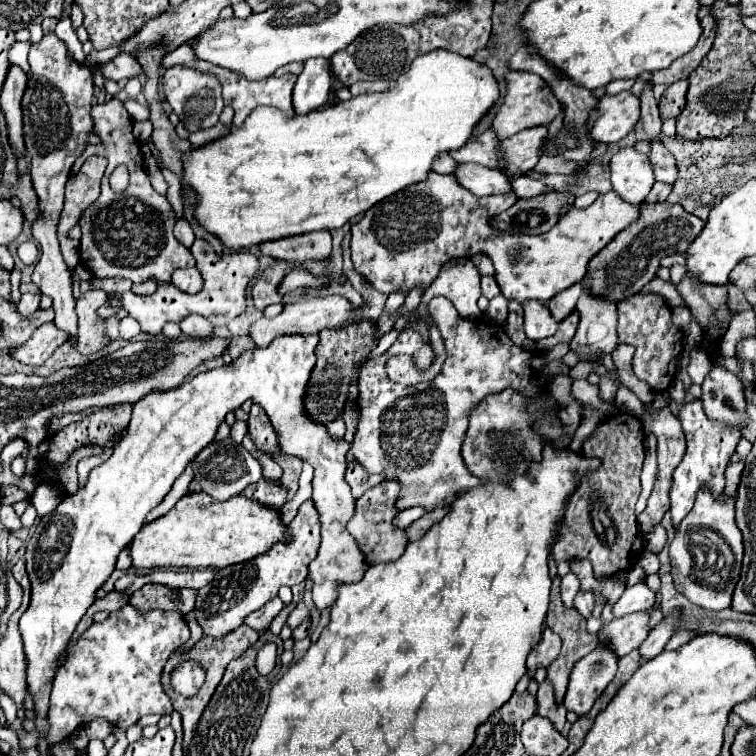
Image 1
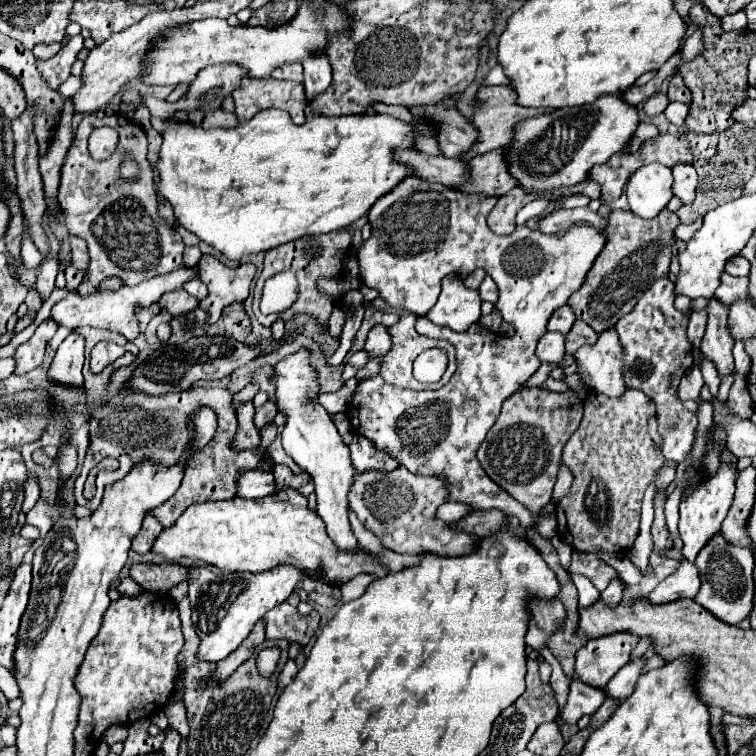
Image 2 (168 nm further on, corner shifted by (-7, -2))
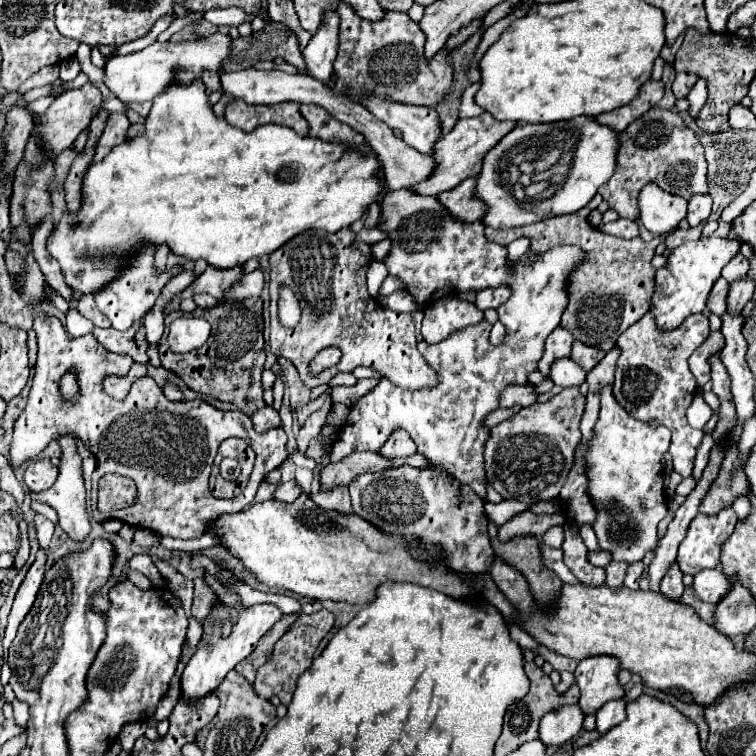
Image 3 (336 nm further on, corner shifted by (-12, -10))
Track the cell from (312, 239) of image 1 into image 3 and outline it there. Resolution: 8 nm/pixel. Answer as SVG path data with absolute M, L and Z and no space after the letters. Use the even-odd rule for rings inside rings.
M372 260L372 264L370 264L370 268L368 268L368 292L370 292L370 296L378 296L378 290L380 290L380 284L382 284L382 280L386 278L386 266L382 264L382 262L378 262L378 260Z

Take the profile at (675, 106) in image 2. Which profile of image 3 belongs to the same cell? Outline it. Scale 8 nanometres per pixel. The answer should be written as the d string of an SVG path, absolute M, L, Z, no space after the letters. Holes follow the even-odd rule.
M700 78L694 88L690 90L690 94L686 96L688 98L688 116L692 118L698 118L698 112L704 108L706 104L706 82Z

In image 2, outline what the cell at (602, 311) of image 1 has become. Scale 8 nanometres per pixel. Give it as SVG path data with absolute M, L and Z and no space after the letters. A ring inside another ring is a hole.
M607 330L599 334L597 344L583 346L575 354L577 372L579 376L597 392L609 398L621 398L623 388L623 374L621 374L621 360L623 350L615 336L615 330Z

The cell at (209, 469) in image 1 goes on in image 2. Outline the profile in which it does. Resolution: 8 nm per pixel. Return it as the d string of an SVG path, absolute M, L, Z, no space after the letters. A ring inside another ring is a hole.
M247 470L239 478L239 492L237 496L241 498L265 498L275 492L275 478L273 472L263 472L263 470Z

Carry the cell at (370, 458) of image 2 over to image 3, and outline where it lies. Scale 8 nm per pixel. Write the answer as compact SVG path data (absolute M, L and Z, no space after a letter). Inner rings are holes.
M396 430L378 452L380 452L380 456L388 456L388 460L408 458L408 456L416 454L416 444L404 430Z

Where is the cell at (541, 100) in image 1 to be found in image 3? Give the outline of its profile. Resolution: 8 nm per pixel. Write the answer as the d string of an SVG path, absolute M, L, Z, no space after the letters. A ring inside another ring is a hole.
M484 112L476 118L458 120L454 130L448 132L434 148L434 158L438 162L438 168L434 170L434 174L428 180L412 186L412 190L418 192L418 194L426 194L426 196L438 196L440 192L454 188L462 180L466 180L470 176L478 176L480 168L482 168L482 162L484 162L484 156L494 148L494 144L498 144L514 128L516 128L516 122L496 120L488 112Z

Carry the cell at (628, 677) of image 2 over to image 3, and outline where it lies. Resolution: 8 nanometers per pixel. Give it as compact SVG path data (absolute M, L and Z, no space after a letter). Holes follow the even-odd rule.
M626 698L610 700L596 712L596 728L600 734L604 734L612 726L620 724L624 718L626 718Z

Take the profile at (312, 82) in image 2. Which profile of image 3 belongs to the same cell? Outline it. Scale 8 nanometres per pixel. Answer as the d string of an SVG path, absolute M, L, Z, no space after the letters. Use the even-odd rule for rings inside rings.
M334 12L326 14L324 24L310 38L308 46L302 50L306 60L308 76L320 80L322 84L330 84L332 80L332 64L336 60L336 38L338 38L338 16Z

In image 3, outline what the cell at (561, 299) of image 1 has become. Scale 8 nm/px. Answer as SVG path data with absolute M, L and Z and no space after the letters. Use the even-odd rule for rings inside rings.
M556 328L548 338L546 338L546 350L544 356L538 362L538 368L544 376L548 376L548 368L554 360L570 356L570 348L572 348L572 334L566 328Z

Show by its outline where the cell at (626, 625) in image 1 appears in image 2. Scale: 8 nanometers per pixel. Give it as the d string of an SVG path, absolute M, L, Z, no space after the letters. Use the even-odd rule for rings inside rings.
M611 634L589 640L577 652L575 678L593 688L605 688L605 684L629 662L631 650L639 638L633 634Z

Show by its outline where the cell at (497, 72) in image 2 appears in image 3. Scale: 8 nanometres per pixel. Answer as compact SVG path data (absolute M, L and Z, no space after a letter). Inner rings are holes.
M480 82L468 86L468 90L462 94L462 106L460 106L460 118L470 118L470 116L478 116L480 112L484 112L484 108L478 108L478 104L474 102L474 94L480 90Z

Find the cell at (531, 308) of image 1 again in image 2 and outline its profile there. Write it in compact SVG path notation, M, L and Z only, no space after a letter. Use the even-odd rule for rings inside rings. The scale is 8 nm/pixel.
M545 332L543 348L541 340L537 344L537 358L547 364L559 364L563 356L565 356L565 336L559 336L557 332Z

